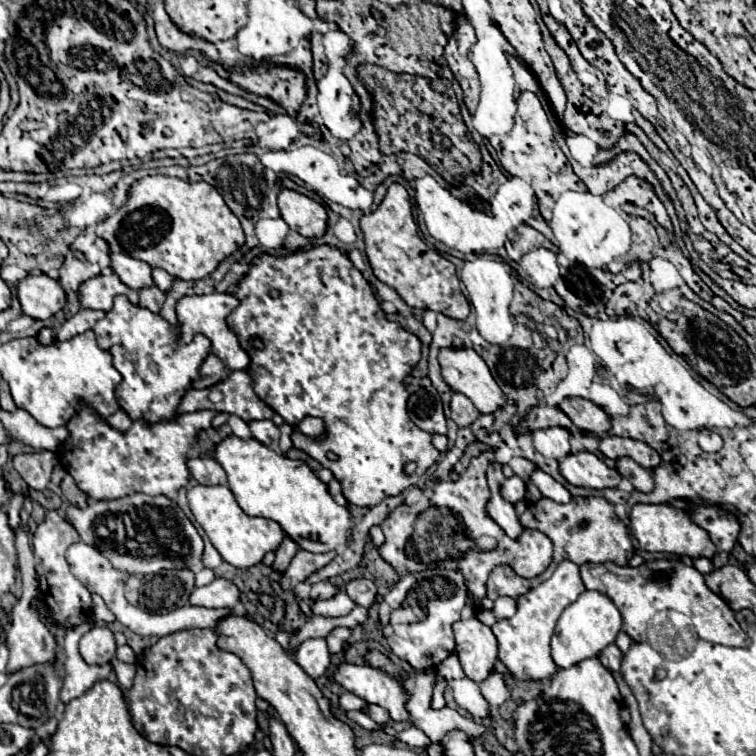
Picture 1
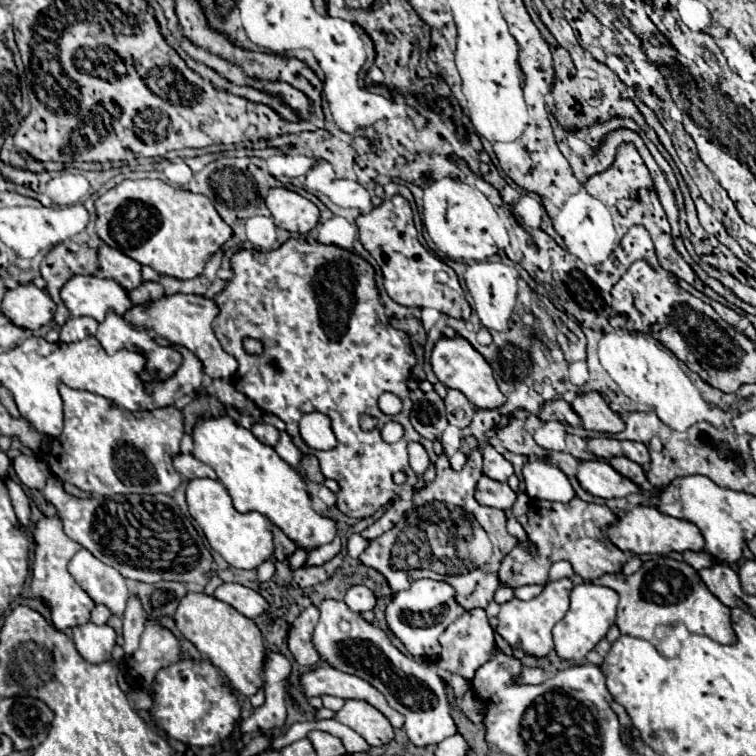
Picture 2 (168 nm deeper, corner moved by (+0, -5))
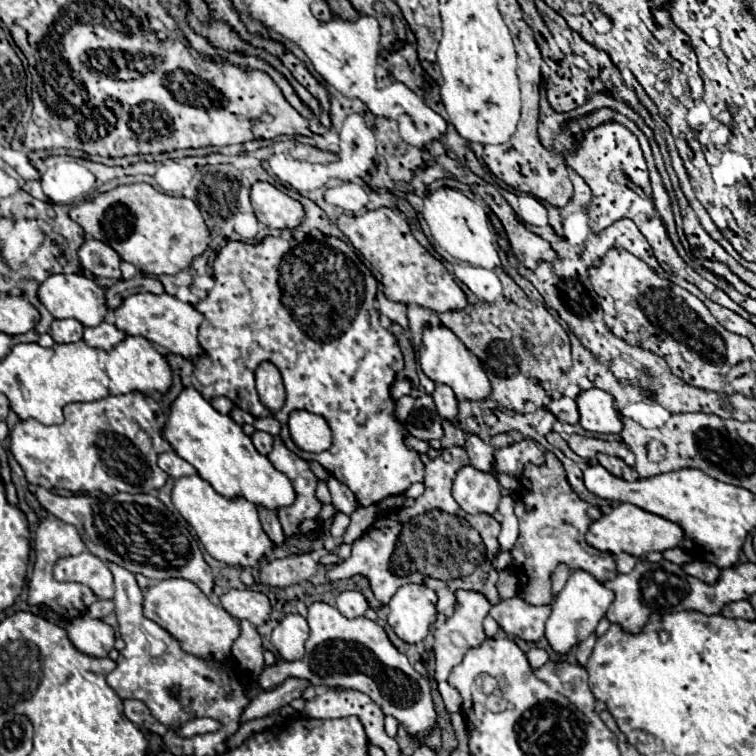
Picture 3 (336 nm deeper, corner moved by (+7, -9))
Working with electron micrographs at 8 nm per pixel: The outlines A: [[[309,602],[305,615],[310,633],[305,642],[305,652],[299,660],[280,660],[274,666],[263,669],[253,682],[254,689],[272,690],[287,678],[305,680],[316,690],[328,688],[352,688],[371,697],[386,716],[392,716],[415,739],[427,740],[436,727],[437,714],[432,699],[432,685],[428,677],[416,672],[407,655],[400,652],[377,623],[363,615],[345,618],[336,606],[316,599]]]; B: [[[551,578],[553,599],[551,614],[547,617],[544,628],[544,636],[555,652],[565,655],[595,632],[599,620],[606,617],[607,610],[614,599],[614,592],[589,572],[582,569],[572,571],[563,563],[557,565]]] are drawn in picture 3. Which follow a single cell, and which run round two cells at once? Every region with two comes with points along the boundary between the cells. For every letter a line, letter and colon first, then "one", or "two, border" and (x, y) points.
A: one
B: two, border (571, 570), (564, 584), (553, 598)

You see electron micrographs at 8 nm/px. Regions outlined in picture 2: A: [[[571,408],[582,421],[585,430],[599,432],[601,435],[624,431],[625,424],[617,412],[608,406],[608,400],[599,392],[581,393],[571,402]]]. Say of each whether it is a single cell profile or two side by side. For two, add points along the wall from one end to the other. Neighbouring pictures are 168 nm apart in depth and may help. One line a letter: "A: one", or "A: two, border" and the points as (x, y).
A: one

